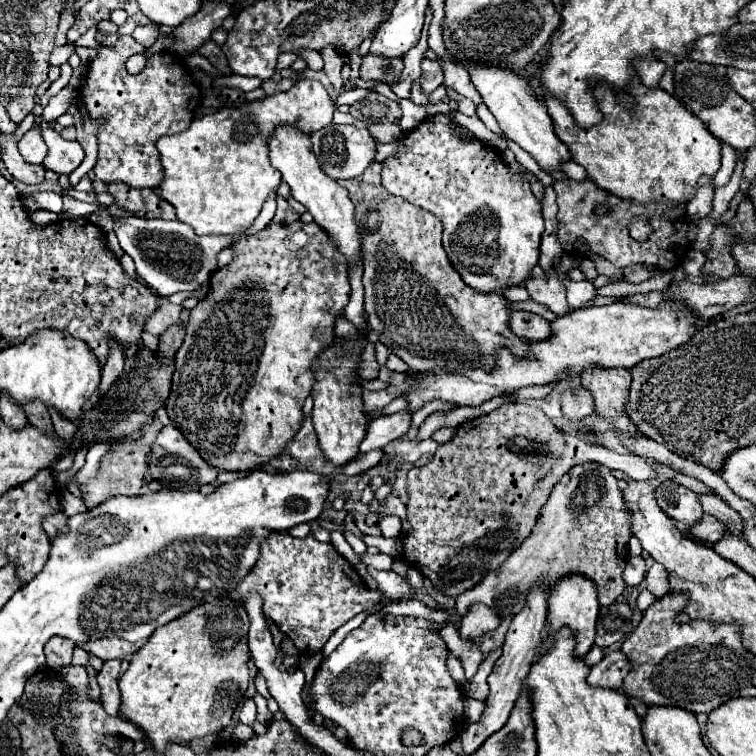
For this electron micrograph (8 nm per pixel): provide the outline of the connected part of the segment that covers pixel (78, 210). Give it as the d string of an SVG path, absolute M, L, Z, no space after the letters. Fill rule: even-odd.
M64 195L64 215L62 217L88 217L94 211L94 203L82 203Z

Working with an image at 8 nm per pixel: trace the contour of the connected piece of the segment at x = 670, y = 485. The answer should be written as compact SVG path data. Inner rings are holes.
M664 481L662 485L658 485L656 499L658 499L660 509L668 517L684 523L686 527L692 527L704 515L698 503L698 495L674 481Z

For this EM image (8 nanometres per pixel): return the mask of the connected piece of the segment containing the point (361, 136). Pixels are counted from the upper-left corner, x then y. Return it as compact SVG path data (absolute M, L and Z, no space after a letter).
M326 125L324 129L312 133L312 143L314 143L314 153L318 157L320 167L324 173L332 179L352 179L362 175L362 171L374 161L374 139L370 137L366 127L356 127L356 125Z

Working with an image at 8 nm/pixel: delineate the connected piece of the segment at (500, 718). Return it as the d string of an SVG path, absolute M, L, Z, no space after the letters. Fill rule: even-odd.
M534 587L532 593L528 595L528 601L524 605L524 609L512 619L510 629L506 633L506 641L504 641L504 651L500 655L500 659L496 661L490 677L488 677L488 685L490 685L490 695L486 699L486 711L482 713L478 723L472 723L464 729L462 733L462 749L464 755L472 755L474 751L478 751L478 747L498 729L504 727L504 723L508 721L508 715L520 695L520 689L524 687L524 677L528 675L528 669L534 661L536 655L536 647L542 641L542 629L546 629L546 611L548 611L548 593L544 593L540 587Z

